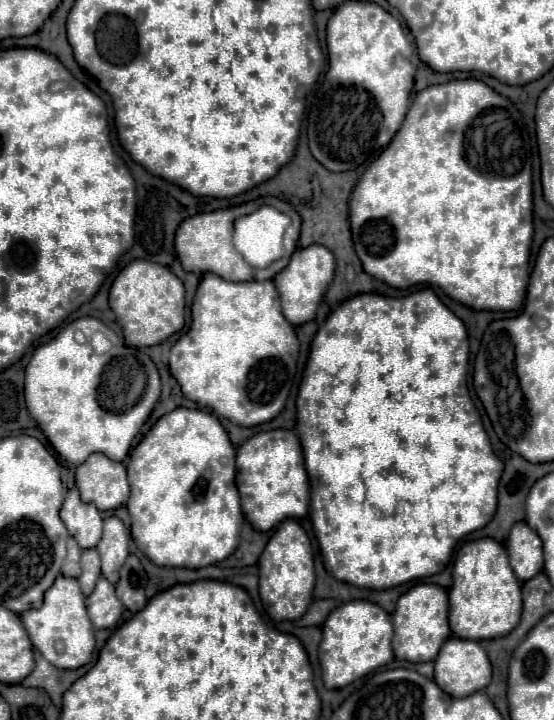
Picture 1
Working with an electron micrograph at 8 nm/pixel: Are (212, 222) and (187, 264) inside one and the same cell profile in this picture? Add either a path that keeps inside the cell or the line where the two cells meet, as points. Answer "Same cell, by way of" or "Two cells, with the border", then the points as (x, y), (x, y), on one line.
Same cell, by way of (199, 249)

